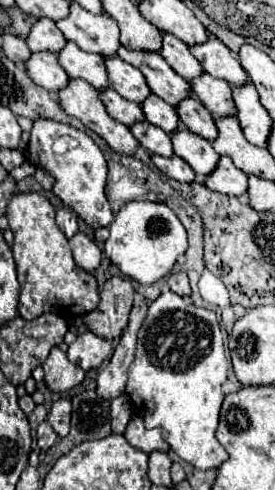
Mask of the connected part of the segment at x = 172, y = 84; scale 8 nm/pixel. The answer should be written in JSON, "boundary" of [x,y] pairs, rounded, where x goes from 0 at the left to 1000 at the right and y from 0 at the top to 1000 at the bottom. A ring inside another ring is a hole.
{"boundary":[[[458,96],[429,100],[429,116],[487,137],[502,137],[545,178],[545,186],[589,198],[618,214],[647,214],[691,194],[691,169],[625,145],[625,137],[553,104],[480,104]]]}

